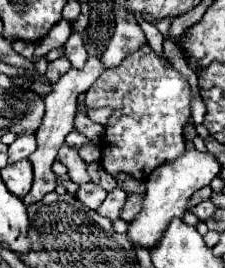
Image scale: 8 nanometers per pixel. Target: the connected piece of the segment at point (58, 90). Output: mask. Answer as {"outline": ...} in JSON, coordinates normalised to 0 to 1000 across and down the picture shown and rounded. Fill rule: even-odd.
{"outline":[[[396,209],[378,246],[360,261],[342,254],[316,254],[307,269],[289,269],[244,313],[236,313],[236,336],[200,358],[200,433],[191,433],[191,455],[173,470],[173,485],[156,493],[164,507],[164,560],[129,582],[138,612],[147,612],[147,642],[156,642],[156,672],[147,672],[147,701],[129,709],[129,724],[102,739],[111,761],[138,761],[138,754],[164,754],[182,746],[209,716],[236,716],[244,709],[244,649],[227,642],[227,612],[244,604],[244,582],[262,567],[262,552],[280,545],[289,530],[289,507],[307,493],[333,485],[324,470],[324,448],[333,448],[333,425],[342,425],[342,358],[360,343],[387,343],[404,328],[404,313],[467,269],[467,246],[449,231],[449,216],[431,209]]]}

